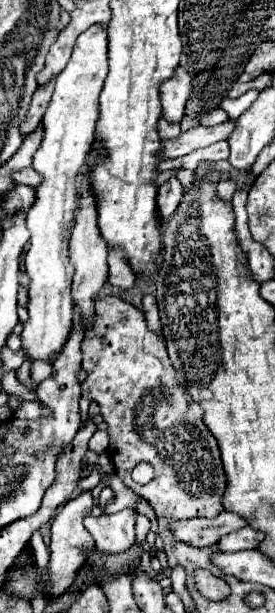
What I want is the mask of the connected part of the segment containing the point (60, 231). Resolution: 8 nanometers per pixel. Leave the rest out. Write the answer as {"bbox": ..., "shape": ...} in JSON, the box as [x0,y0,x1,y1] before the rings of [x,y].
{"bbox":[21,24,107,360],"shape":[[[93,24],[93,28],[85,30],[75,46],[71,60],[67,62],[65,70],[57,76],[55,92],[49,102],[49,108],[45,112],[43,124],[45,124],[45,136],[39,146],[39,150],[33,156],[33,168],[45,178],[43,184],[37,188],[37,200],[31,206],[27,214],[27,228],[29,228],[29,248],[25,254],[25,270],[31,278],[29,286],[29,322],[25,324],[21,332],[23,350],[31,360],[49,360],[55,352],[61,352],[71,330],[71,278],[73,278],[73,266],[69,262],[69,246],[65,242],[65,230],[69,222],[73,220],[75,210],[75,176],[79,174],[81,166],[85,164],[87,152],[93,144],[93,130],[97,122],[97,108],[99,108],[99,94],[103,90],[103,82],[107,78],[107,24]]]}

